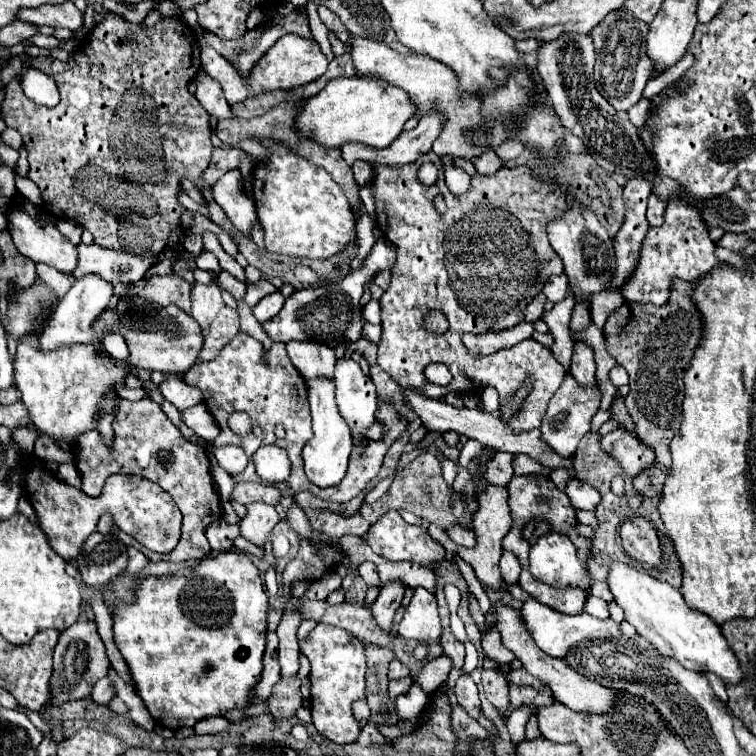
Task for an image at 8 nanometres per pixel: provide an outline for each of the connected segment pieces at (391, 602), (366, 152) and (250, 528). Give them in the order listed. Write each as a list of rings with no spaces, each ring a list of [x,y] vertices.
[[[387,583],[381,587],[381,593],[379,597],[375,599],[373,605],[367,607],[367,611],[371,613],[375,625],[385,631],[385,633],[391,633],[391,627],[393,627],[393,615],[397,611],[397,607],[401,605],[401,599],[403,599],[403,593],[405,593],[405,585],[403,583]]]
[[[429,113],[419,119],[419,125],[413,131],[403,131],[387,149],[363,149],[363,145],[345,145],[341,151],[347,165],[355,161],[365,161],[369,165],[407,165],[417,157],[425,155],[439,135],[441,117],[437,113]]]
[[[251,503],[247,505],[247,515],[241,519],[241,537],[265,549],[265,545],[269,543],[269,533],[277,523],[279,515],[273,505]]]

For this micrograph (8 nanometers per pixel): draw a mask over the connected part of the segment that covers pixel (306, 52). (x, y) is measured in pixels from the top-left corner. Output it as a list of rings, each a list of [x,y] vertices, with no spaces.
[[[295,33],[291,35],[283,35],[265,55],[263,59],[253,67],[249,77],[241,77],[234,67],[231,67],[219,53],[215,53],[215,49],[211,49],[209,45],[201,47],[201,63],[203,69],[215,79],[219,81],[225,99],[229,105],[237,105],[243,99],[255,97],[259,93],[267,93],[267,91],[275,91],[275,89],[293,89],[299,85],[305,85],[317,77],[321,77],[327,71],[327,57],[323,55],[321,47],[313,41],[313,39],[305,39],[299,37]]]

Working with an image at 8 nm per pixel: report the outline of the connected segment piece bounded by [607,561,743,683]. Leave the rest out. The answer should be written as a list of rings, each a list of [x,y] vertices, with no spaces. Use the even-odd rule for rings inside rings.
[[[617,561],[609,563],[607,585],[615,603],[625,611],[625,621],[631,623],[639,635],[649,639],[661,655],[675,657],[685,669],[691,671],[711,671],[725,683],[739,683],[743,679],[737,659],[731,655],[721,629],[707,615],[687,609],[687,605],[683,605],[681,593],[675,587],[651,577],[645,571]]]

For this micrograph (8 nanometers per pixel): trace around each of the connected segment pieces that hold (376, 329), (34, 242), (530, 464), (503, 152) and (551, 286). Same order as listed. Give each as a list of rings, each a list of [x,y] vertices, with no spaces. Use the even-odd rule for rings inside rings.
[[[365,323],[363,325],[363,337],[367,339],[367,341],[371,341],[371,343],[379,343],[379,339],[381,339],[381,325],[371,325],[371,323]]]
[[[17,193],[11,203],[9,203],[9,233],[11,233],[11,239],[17,247],[17,251],[29,259],[33,259],[35,263],[45,263],[45,265],[51,265],[55,269],[59,269],[61,273],[71,273],[71,269],[75,269],[77,265],[77,249],[75,245],[71,245],[59,231],[53,223],[49,225],[39,225],[35,219],[29,217],[29,213],[25,211],[25,205],[19,203],[21,195]]]
[[[515,455],[515,457],[513,457],[513,471],[515,471],[515,475],[547,473],[547,467],[543,467],[539,461],[531,459],[529,455]]]
[[[515,140],[504,142],[499,147],[495,147],[495,155],[497,155],[503,163],[516,159],[523,151],[523,144]]]
[[[563,275],[549,277],[549,281],[543,287],[543,293],[551,303],[563,301],[567,297],[567,277],[563,277]]]

